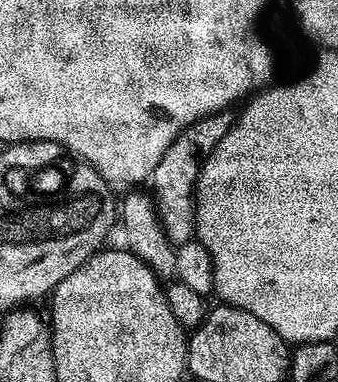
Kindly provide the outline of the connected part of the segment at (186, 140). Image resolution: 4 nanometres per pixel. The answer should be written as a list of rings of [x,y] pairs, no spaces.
[[[230,112],[214,113],[195,121],[173,143],[169,143],[169,151],[161,155],[161,163],[153,167],[149,178],[150,196],[155,203],[155,214],[159,218],[160,226],[172,245],[178,247],[192,240],[195,231],[193,220],[193,182],[199,174],[201,158],[210,153],[211,148],[221,140],[233,124]]]

